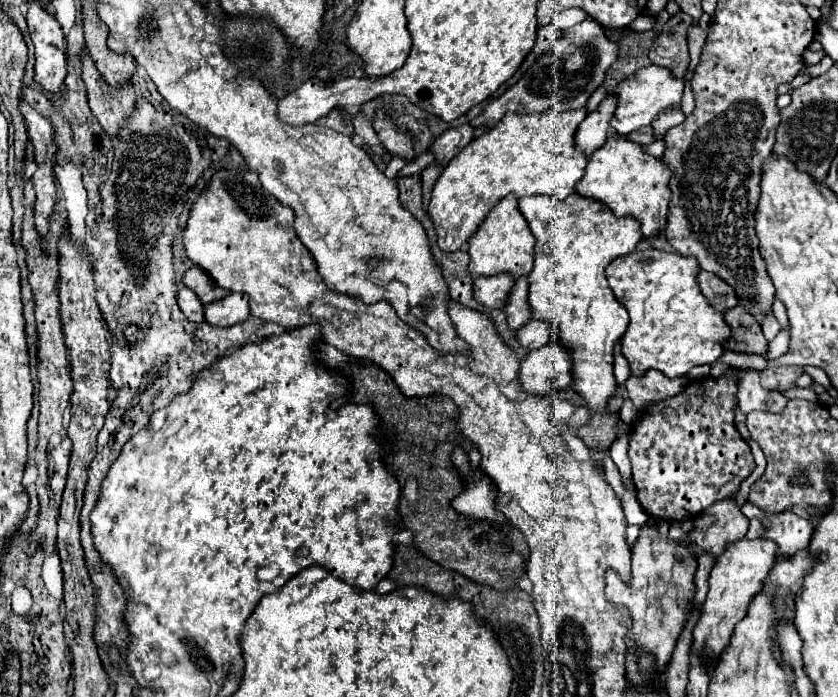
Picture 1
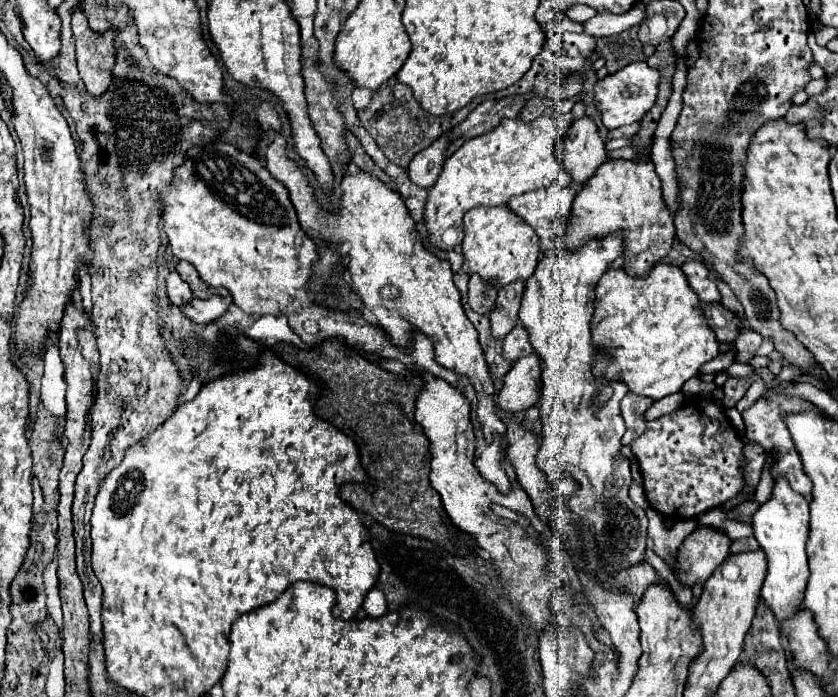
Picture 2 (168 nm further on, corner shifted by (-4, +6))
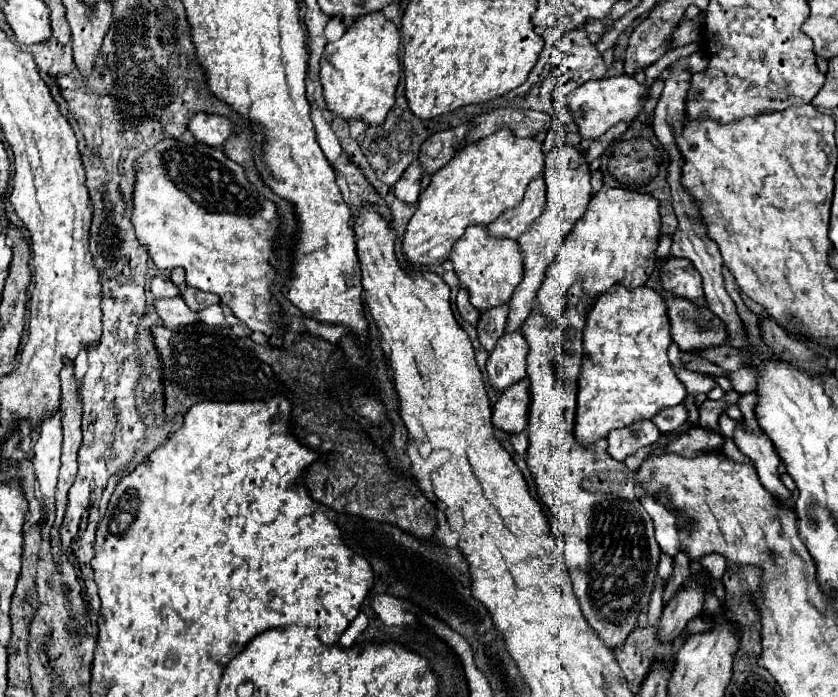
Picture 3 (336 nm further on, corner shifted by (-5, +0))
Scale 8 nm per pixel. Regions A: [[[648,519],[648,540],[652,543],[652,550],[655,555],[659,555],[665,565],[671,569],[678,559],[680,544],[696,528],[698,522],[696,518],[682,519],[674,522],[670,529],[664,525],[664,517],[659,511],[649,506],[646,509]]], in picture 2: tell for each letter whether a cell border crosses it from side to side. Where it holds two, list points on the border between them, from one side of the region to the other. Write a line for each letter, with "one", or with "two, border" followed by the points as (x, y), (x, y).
A: one

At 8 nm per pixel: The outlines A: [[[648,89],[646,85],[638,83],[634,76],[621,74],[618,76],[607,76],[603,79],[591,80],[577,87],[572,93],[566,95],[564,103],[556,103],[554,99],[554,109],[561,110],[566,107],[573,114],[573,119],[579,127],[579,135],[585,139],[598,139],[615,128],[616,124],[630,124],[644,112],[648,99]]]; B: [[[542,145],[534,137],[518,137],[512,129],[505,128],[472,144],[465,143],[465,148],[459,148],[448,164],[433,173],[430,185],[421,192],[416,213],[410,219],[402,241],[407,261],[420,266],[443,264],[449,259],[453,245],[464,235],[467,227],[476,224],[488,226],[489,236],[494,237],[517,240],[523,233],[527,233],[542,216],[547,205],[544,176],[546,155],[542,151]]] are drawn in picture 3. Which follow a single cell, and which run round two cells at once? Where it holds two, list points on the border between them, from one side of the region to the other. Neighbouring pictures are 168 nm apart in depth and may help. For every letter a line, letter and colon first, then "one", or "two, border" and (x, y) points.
A: one
B: two, border (543, 175), (537, 176), (527, 185), (519, 202), (506, 208), (486, 225)

